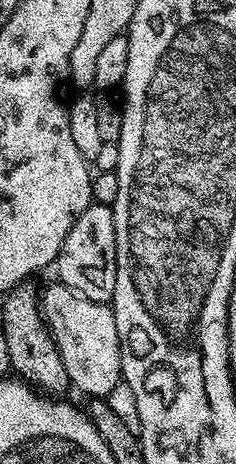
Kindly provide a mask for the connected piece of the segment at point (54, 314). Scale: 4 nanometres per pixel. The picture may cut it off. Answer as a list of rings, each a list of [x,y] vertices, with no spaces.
[[[53,283],[40,293],[40,311],[56,341],[62,367],[66,367],[71,388],[81,389],[92,399],[107,399],[110,391],[121,384],[120,336],[114,315],[107,304],[86,299],[70,287]]]

